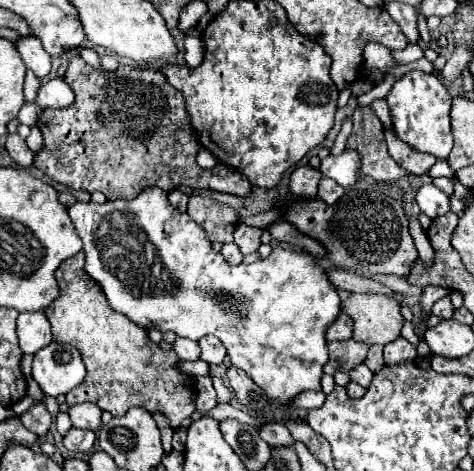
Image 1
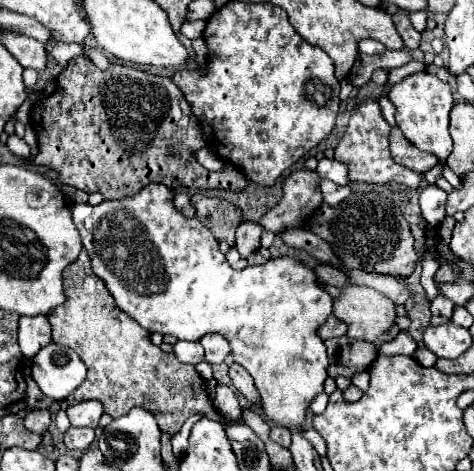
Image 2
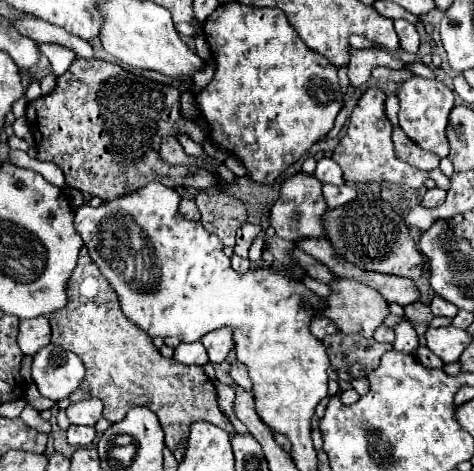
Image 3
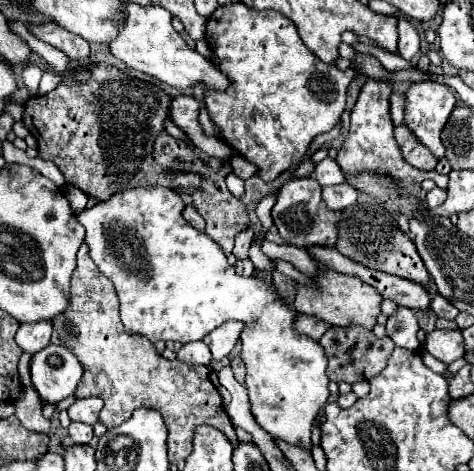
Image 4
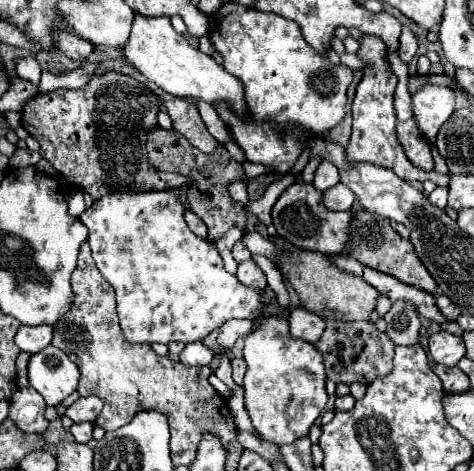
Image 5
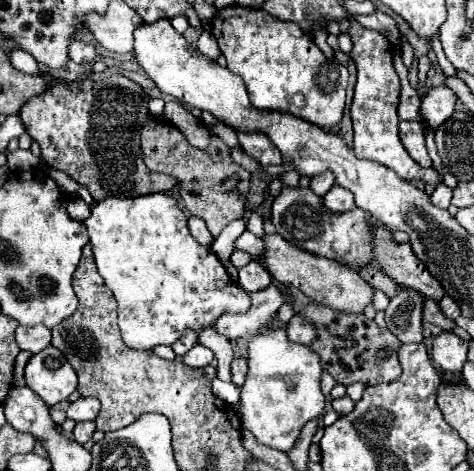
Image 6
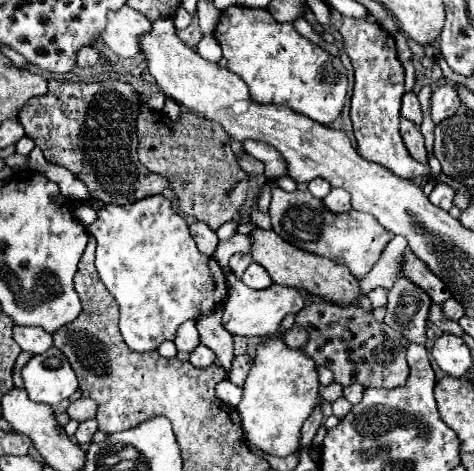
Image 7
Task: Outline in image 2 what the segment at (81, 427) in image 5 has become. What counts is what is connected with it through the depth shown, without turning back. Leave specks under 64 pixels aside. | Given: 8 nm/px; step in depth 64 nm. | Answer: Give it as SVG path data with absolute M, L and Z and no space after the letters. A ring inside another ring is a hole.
M70 426L64 434L64 444L72 450L86 450L92 446L92 442L94 442L94 428L88 428L88 426L84 428Z

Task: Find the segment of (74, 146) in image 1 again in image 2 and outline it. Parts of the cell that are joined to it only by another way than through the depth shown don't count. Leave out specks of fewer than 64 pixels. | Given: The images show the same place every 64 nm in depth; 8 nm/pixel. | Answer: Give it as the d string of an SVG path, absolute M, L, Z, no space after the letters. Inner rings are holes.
M78 56L74 60L68 62L66 70L58 76L58 88L54 94L50 96L44 96L42 100L38 100L34 106L32 106L32 112L30 112L30 126L32 130L36 132L36 138L38 138L38 154L34 158L34 164L44 164L44 166L50 166L54 170L58 170L60 174L60 182L62 184L68 184L68 186L74 186L74 188L80 188L88 194L94 194L94 192L100 192L104 196L104 200L116 200L116 198L124 198L124 196L134 196L140 188L152 184L152 182L158 182L158 184L164 184L172 190L176 188L182 188L182 186L194 186L194 188L200 188L200 190L208 190L208 188L222 188L222 190L242 190L244 184L246 184L246 178L240 170L232 168L230 164L224 166L222 172L210 172L206 170L204 166L200 166L196 162L196 158L192 156L194 150L206 146L204 142L204 136L202 136L202 130L200 130L200 122L198 118L192 114L190 110L190 104L186 102L182 90L170 80L170 78L162 78L162 76L152 76L152 74L146 74L146 72L140 72L136 68L130 68L130 66L122 66L122 64L114 64L110 66L108 70L100 70L90 58L86 56ZM168 150L174 150L174 158L168 154Z

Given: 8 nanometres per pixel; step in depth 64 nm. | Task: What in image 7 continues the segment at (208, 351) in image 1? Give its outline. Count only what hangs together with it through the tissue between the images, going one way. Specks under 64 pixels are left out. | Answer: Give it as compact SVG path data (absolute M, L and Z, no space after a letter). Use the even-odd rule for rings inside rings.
M229 273L226 279L228 298L225 302L222 324L226 326L228 332L232 332L236 336L274 338L274 336L278 336L278 328L280 328L282 320L288 314L296 314L296 312L300 312L300 308L304 308L304 298L296 288L286 288L286 286L272 284L266 290L252 290L248 286L244 286L242 281L238 280L233 273Z

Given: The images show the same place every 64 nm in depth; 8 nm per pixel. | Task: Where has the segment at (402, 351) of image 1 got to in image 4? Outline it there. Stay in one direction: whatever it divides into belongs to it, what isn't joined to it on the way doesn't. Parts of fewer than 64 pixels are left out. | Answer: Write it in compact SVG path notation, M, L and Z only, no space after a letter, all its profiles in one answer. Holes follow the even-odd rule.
M398 306L398 310L392 316L388 316L386 334L394 340L396 346L416 350L420 346L420 342L416 338L418 330L420 330L420 326L418 326L416 314L414 314L414 310L410 310L406 306Z

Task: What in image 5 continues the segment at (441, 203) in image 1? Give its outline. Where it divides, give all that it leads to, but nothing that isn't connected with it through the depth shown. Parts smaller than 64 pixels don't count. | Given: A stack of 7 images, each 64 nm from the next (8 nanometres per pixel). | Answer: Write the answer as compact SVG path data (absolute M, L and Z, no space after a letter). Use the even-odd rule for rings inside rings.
M436 188L430 196L428 196L428 200L434 204L434 206L438 206L438 208L446 208L448 206L448 188Z

